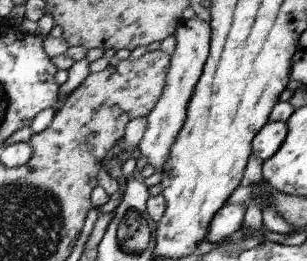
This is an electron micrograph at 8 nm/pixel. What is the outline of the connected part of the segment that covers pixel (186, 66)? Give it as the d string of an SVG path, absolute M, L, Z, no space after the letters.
M197 16L183 20L176 27L174 34L176 46L174 53L171 55L165 87L162 96L154 105L153 111L147 115L146 132L144 132L138 146L141 154L148 158L148 164L156 167L156 172L161 172L164 168L172 143L175 141L178 132L181 131L185 121L189 98L192 96L193 88L202 74L209 55L211 34L210 23L201 20Z

